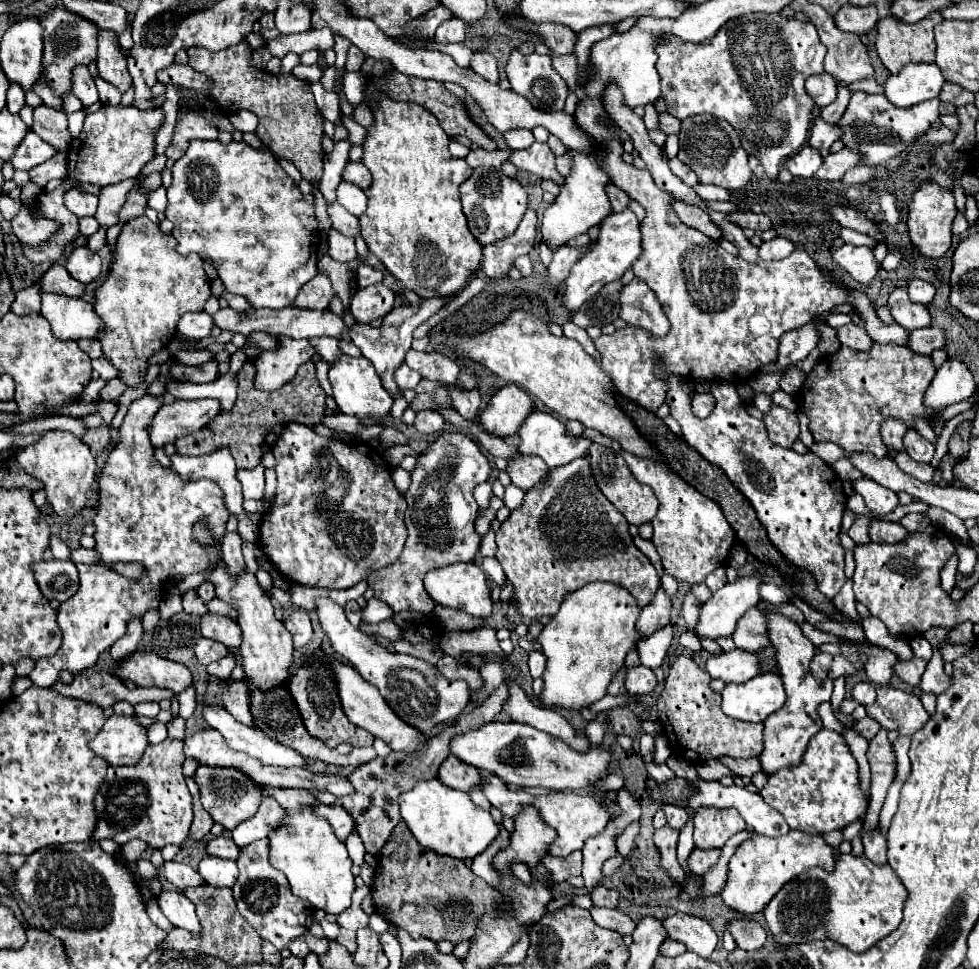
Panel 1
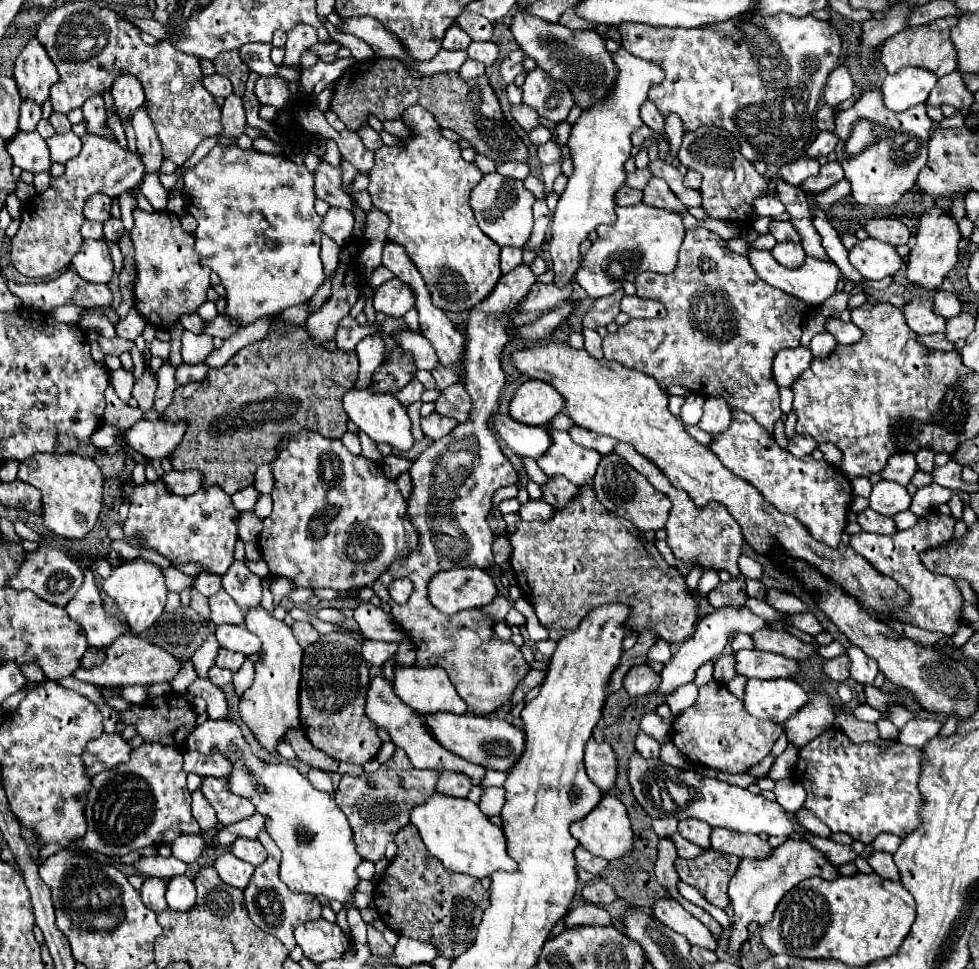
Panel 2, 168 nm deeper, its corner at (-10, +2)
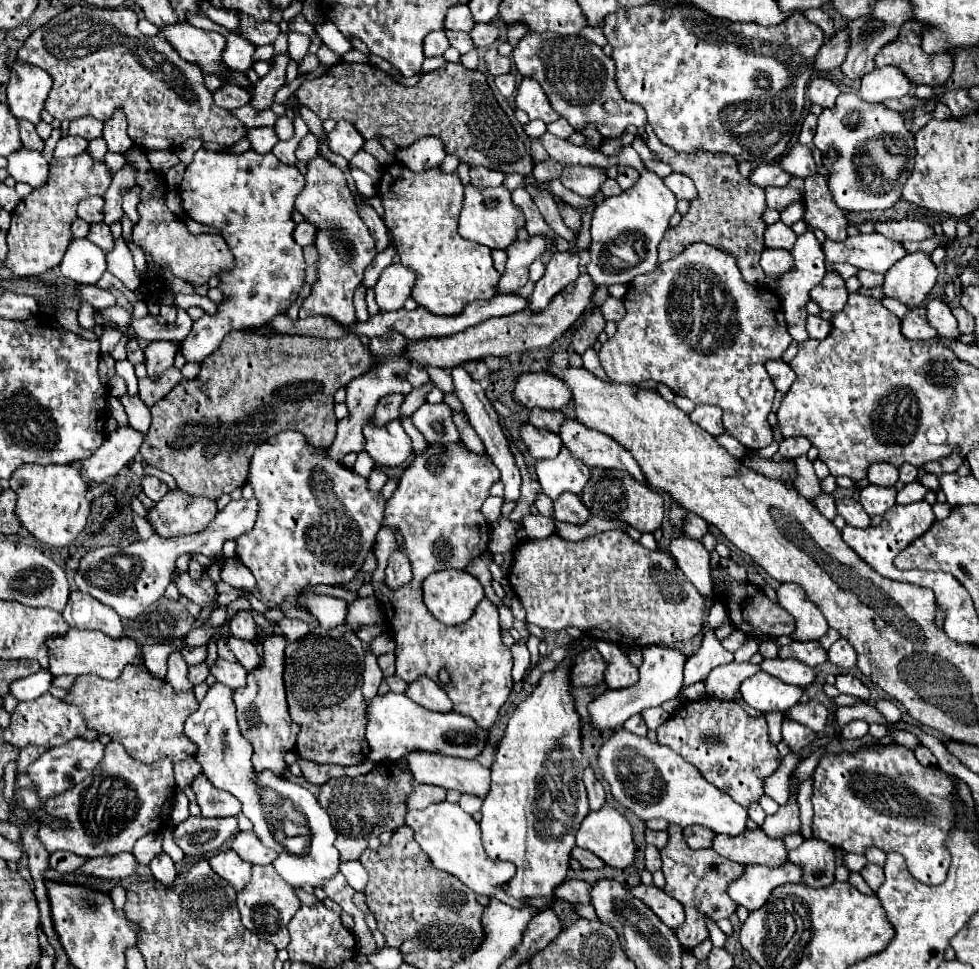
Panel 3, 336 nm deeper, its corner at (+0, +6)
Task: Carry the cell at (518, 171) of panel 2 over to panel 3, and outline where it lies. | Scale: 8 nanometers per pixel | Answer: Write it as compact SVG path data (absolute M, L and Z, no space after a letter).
M474 167L470 169L470 185L474 187L496 187L502 185L506 175L502 175L500 171L490 171L486 167Z

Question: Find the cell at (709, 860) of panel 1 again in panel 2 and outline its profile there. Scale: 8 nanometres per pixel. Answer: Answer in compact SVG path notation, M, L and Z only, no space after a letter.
M674 833L670 839L676 843L678 855L680 855L682 859L694 859L694 857L698 857L700 853L704 853L704 849L702 849L702 847L696 847L694 843L688 843L688 841L686 841L686 839L682 839L678 833Z

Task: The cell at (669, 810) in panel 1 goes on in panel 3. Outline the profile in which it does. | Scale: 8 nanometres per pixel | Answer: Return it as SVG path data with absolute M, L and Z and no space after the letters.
M688 827L684 829L684 839L690 849L710 849L716 833L708 827Z

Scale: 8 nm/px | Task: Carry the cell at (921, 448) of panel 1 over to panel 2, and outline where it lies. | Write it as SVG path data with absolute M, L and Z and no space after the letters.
M922 447L922 449L916 453L916 463L918 463L918 469L920 469L920 471L930 473L932 467L934 467L934 453L932 453L932 449Z

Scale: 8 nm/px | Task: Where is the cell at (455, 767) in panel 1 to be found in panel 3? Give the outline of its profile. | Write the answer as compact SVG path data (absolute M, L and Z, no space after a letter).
M414 785L414 791L406 799L408 809L426 809L432 803L440 803L446 799L446 793L442 787L430 787L430 785Z

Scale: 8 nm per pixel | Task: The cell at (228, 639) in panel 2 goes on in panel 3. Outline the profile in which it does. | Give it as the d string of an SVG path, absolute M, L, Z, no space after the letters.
M230 635L230 649L232 649L236 661L238 661L246 671L254 671L254 669L258 669L258 667L262 665L262 657L258 655L256 645L246 643L244 639L234 639L234 637Z

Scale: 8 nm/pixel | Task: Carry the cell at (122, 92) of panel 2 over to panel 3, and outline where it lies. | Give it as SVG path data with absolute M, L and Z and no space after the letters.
M114 111L114 119L108 119L104 123L102 137L108 145L108 151L112 153L126 153L132 147L132 141L126 133L126 121L122 119L122 111Z

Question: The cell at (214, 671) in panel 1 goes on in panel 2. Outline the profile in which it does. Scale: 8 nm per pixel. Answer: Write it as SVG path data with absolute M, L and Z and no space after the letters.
M216 665L210 669L210 681L214 683L214 685L218 685L218 687L224 687L226 683L230 683L232 681L232 671L230 669L218 669Z

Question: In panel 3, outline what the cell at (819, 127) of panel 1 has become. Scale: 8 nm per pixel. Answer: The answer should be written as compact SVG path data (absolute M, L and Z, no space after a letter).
M796 143L780 161L780 167L790 173L792 177L810 177L816 175L816 163L812 159L812 151L810 147L802 147L800 143Z

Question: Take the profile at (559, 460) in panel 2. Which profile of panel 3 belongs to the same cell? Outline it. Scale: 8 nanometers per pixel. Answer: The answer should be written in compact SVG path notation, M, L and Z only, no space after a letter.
M562 447L556 459L544 459L536 463L536 475L544 493L556 501L564 491L580 495L590 479L590 469L584 463L578 463L578 459L574 459L570 451Z

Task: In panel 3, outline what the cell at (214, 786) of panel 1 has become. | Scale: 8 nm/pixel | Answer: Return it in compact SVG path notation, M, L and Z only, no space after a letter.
M198 775L190 785L196 793L196 803L206 817L234 817L240 813L240 803L228 791L216 789L206 775Z

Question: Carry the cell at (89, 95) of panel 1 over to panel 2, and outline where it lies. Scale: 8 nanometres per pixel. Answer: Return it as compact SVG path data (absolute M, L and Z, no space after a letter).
M98 95L88 97L86 103L82 105L82 111L84 111L84 119L88 123L88 133L100 133L100 131L104 131L106 111L104 111L104 101Z

